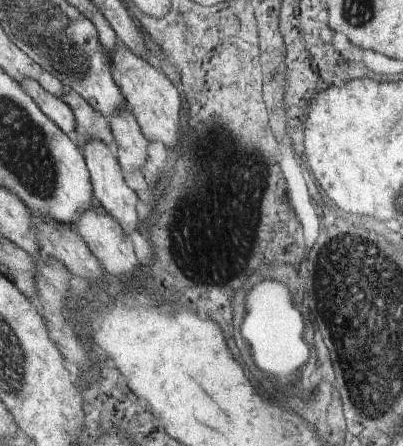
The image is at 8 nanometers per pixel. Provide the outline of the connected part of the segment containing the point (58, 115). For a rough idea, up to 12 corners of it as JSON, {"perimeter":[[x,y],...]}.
{"perimeter":[[27,78],[21,86],[39,109],[67,133],[75,133],[73,110]]}

